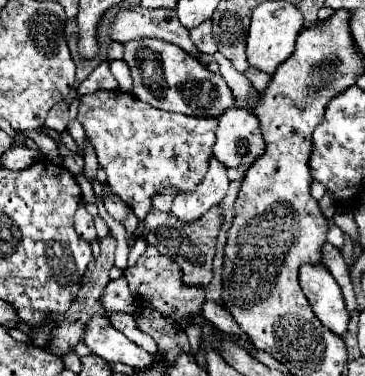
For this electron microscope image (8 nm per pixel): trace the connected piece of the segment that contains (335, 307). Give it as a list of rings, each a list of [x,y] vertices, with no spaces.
[[[305,263],[299,269],[299,283],[317,319],[333,333],[343,335],[349,323],[349,311],[345,309],[341,287],[329,269],[319,263]]]

